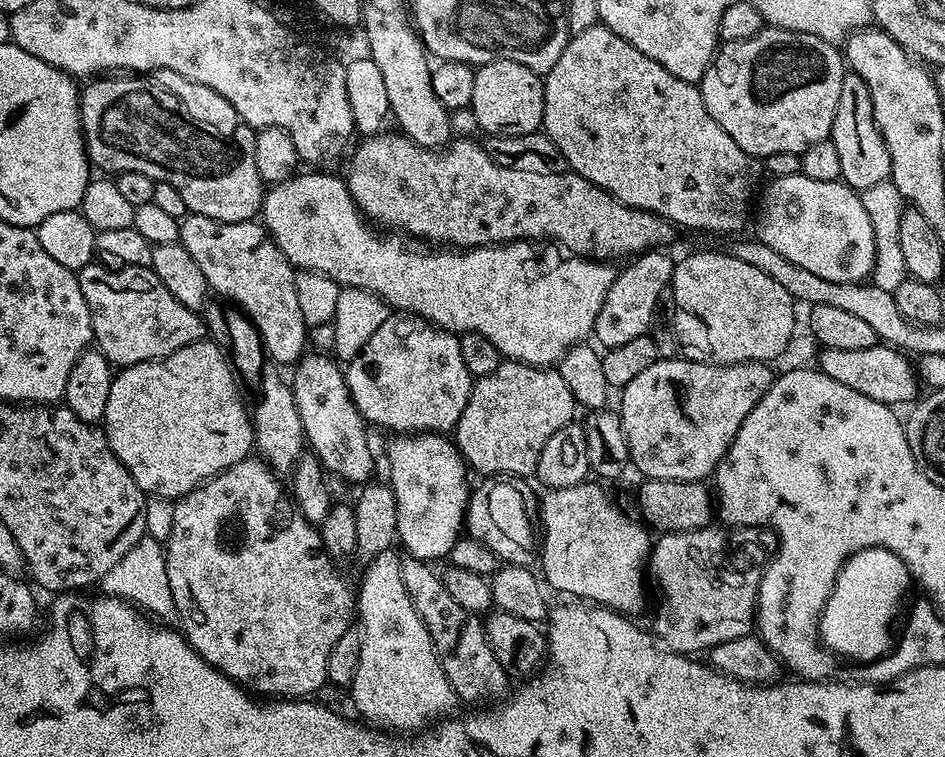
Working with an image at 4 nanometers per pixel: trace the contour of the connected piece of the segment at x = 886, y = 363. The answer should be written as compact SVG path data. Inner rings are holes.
M877 342L873 348L866 350L834 350L820 348L818 352L818 367L834 382L842 382L842 386L850 386L850 390L858 390L858 394L866 394L866 398L874 398L874 402L882 402L889 406L915 401L918 372L908 365L909 357L903 351Z

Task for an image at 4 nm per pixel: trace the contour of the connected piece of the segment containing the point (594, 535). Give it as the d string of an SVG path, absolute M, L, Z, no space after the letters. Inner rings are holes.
M585 482L543 493L545 496L538 504L538 520L542 525L542 551L538 564L544 567L542 580L549 589L565 592L568 598L579 598L621 614L636 614L632 612L644 608L644 576L646 580L646 565L654 540L648 537L649 529L639 519L631 520L603 487L607 488L600 482Z

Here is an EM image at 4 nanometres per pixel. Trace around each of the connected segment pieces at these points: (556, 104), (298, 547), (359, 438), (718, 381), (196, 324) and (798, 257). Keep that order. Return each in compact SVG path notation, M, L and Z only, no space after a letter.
M595 24L590 30L582 30L582 34L572 36L569 39L566 50L562 50L562 58L558 58L558 62L554 62L554 66L543 77L545 90L545 112L542 125L544 135L548 136L553 142L554 146L558 146L560 153L568 160L568 168L573 172L577 172L582 178L586 178L590 182L594 182L594 186L598 186L602 190L606 190L614 198L618 198L626 206L637 208L638 210L646 210L652 212L656 216L662 217L663 220L669 220L677 229L694 228L698 232L724 232L720 234L736 234L744 223L749 223L750 212L748 216L748 207L753 207L754 196L752 200L752 191L756 188L756 168L758 172L758 164L753 157L746 154L746 150L742 150L742 146L738 146L738 142L734 142L734 138L730 138L730 134L726 134L726 130L722 130L722 126L718 126L718 122L714 122L714 118L710 118L710 110L706 110L706 102L702 102L702 94L699 87L690 82L682 82L682 78L674 78L674 74L670 74L670 70L666 70L658 62L654 62L654 58L646 58L646 54L642 54L642 50L634 50L634 46L630 46L630 42L626 42L626 38L618 38L618 34L614 34L614 30L604 27L603 24Z
M249 458L238 462L234 466L230 466L226 471L220 472L218 475L212 477L211 480L206 481L205 484L199 484L197 488L190 494L180 497L174 504L174 530L170 530L170 538L166 542L164 549L164 561L166 562L166 578L170 578L170 594L174 598L176 603L175 615L180 616L180 624L178 623L179 631L182 633L185 640L188 641L188 645L197 652L202 659L206 662L210 662L210 666L214 666L222 674L226 674L242 688L248 689L253 694L259 694L264 698L308 698L316 692L320 687L325 687L328 684L328 663L330 662L330 650L334 650L334 642L338 642L338 638L342 638L342 634L346 634L346 630L353 627L354 624L354 588L347 584L346 581L340 577L340 572L337 565L328 557L328 552L324 548L324 543L320 537L319 527L314 526L303 514L300 513L300 509L297 508L295 500L291 495L286 494L280 489L277 473L273 472L263 459Z
M312 350L300 357L294 371L290 387L298 406L298 418L302 418L307 447L329 473L341 476L346 483L355 486L369 483L376 468L372 444L368 441L370 428L358 406L354 406L345 369L331 355Z
M677 358L675 360L658 359L650 366L646 366L646 370L642 370L642 374L638 374L638 378L634 378L634 382L627 384L619 393L620 405L618 405L618 411L622 422L622 430L628 439L628 459L631 467L633 469L637 468L642 474L641 477L649 480L707 481L715 473L716 467L719 466L720 460L726 454L728 447L734 442L742 422L746 422L746 414L750 414L750 410L754 410L754 406L758 406L762 394L766 394L766 390L772 385L774 372L771 372L768 368L771 367L759 360L742 362L741 364L714 364L705 362L703 359L689 360L687 358Z
M93 262L78 273L82 298L90 310L95 347L117 369L151 360L161 360L190 342L205 339L203 315L190 310L162 286L154 269L142 266L106 268Z
M803 174L799 176L787 176L786 178L775 178L771 181L772 185L764 192L764 197L759 197L758 208L760 204L760 213L755 213L754 224L756 220L755 239L760 240L770 250L782 254L794 266L802 266L802 270L810 270L810 274L818 274L818 278L826 278L826 282L838 282L839 284L858 284L867 281L872 275L873 268L876 267L876 239L874 238L874 226L870 226L870 214L866 214L866 206L862 206L860 201L860 192L855 188L848 187L840 180L834 182L814 182L814 178L806 178Z

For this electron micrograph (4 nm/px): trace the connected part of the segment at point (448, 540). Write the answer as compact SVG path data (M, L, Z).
M396 434L391 439L386 480L398 506L396 538L399 547L416 560L443 561L465 531L470 469L447 435Z

